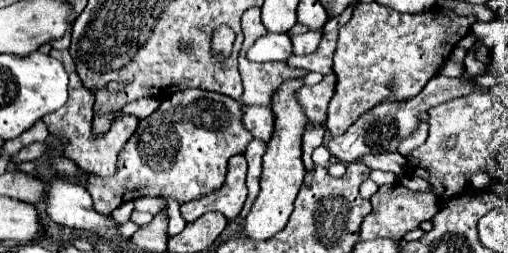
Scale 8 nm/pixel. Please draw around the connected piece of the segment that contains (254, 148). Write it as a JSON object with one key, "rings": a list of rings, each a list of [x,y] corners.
{"rings":[[[252,138],[252,142],[248,144],[246,148],[246,160],[248,160],[248,178],[246,178],[246,184],[248,184],[248,200],[240,212],[242,218],[246,218],[252,202],[256,200],[258,192],[260,192],[260,172],[262,172],[262,156],[266,152],[266,142],[258,140],[258,138]]]}

